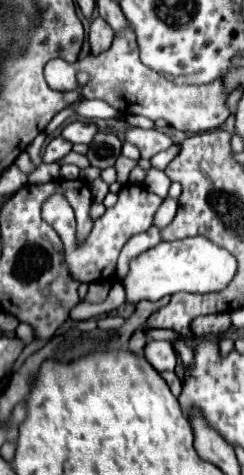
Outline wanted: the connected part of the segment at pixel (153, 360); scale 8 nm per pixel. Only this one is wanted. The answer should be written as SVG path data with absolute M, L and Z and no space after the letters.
M150 341L144 349L148 363L156 371L174 371L176 369L176 351L168 341Z

